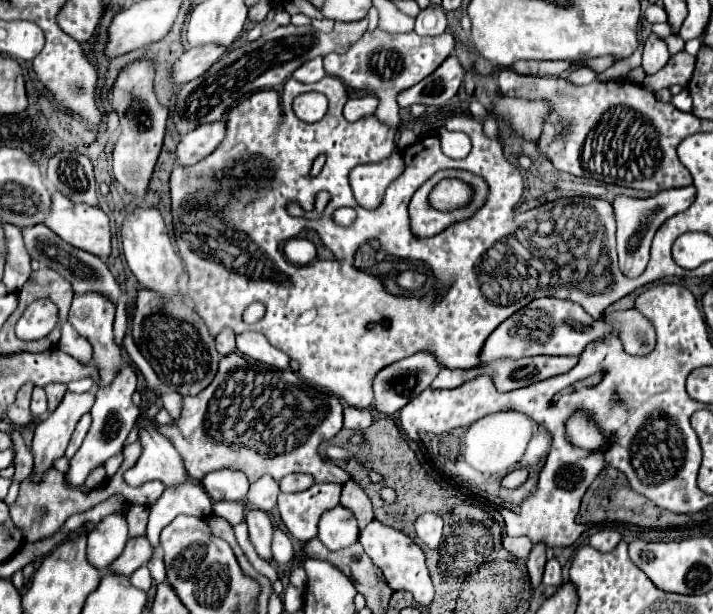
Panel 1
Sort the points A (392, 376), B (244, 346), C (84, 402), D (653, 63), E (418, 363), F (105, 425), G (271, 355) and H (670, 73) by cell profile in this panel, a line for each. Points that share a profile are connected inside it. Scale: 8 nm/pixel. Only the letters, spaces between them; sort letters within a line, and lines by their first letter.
A E
B G
C
D
F
H

